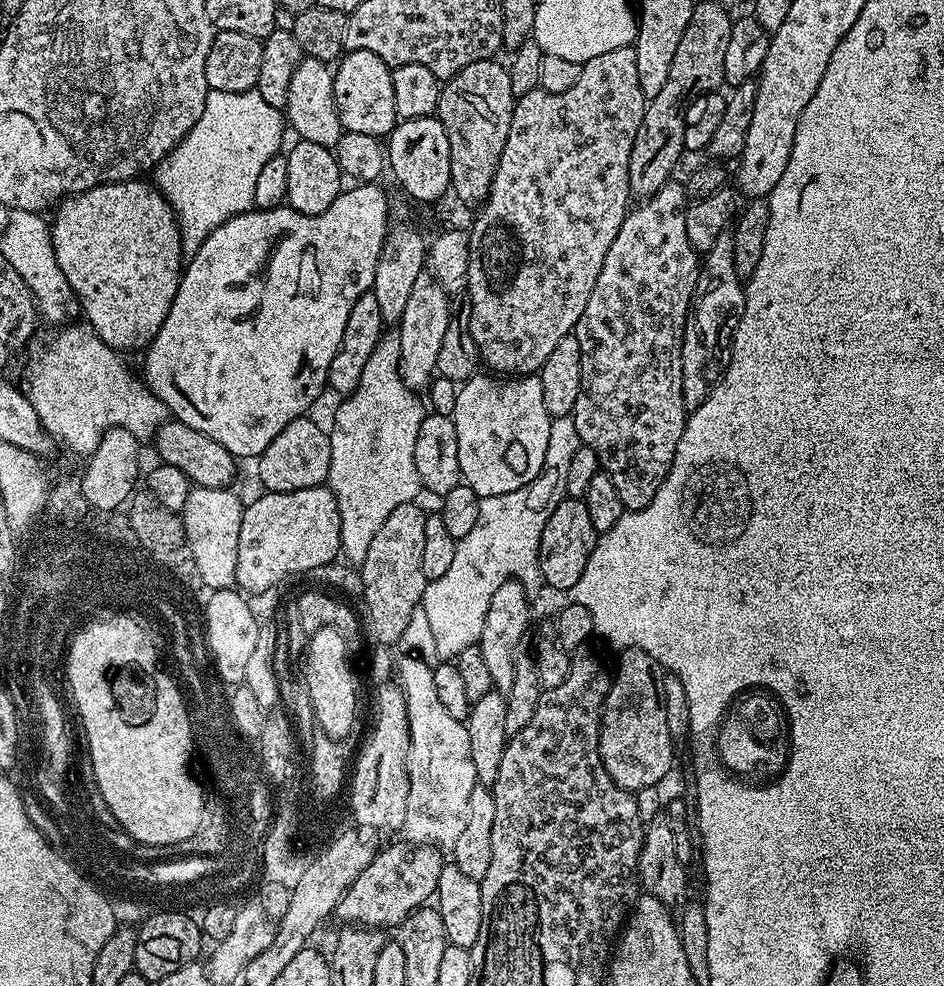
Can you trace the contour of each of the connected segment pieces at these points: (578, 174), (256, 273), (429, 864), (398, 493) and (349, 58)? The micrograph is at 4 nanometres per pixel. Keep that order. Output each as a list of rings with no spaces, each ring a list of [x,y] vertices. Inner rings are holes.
[[[629,46],[610,50],[606,54],[598,54],[598,58],[590,58],[580,65],[578,82],[570,86],[570,90],[562,90],[562,94],[550,94],[539,86],[533,92],[521,95],[516,101],[510,118],[510,134],[506,134],[506,146],[502,146],[502,158],[498,158],[498,168],[492,179],[490,192],[484,203],[479,205],[476,221],[467,229],[470,242],[470,266],[468,267],[468,286],[466,295],[472,303],[470,314],[470,334],[476,343],[479,359],[489,364],[491,371],[503,374],[508,378],[527,376],[539,373],[540,367],[550,358],[562,338],[573,335],[578,318],[582,318],[582,310],[586,310],[586,302],[590,302],[590,290],[594,290],[594,282],[598,282],[598,274],[602,274],[602,262],[606,262],[606,250],[610,250],[610,242],[618,234],[624,217],[630,211],[630,193],[628,190],[628,167],[630,166],[630,150],[634,146],[634,138],[638,134],[638,126],[642,122],[645,106],[644,91],[638,78],[638,62],[636,49]]]
[[[360,182],[352,186],[356,188],[345,187],[340,196],[334,198],[334,202],[330,202],[330,206],[326,206],[326,210],[322,210],[322,214],[317,216],[307,216],[287,206],[243,212],[222,222],[222,226],[211,232],[206,242],[202,242],[202,246],[191,253],[182,269],[178,294],[174,294],[174,306],[170,306],[170,314],[166,314],[162,330],[158,330],[158,334],[142,352],[142,379],[175,419],[186,422],[186,426],[191,426],[193,430],[202,430],[202,434],[210,434],[214,442],[222,442],[222,446],[226,446],[226,450],[230,450],[234,457],[259,458],[266,446],[270,446],[270,442],[274,442],[274,438],[278,438],[278,434],[282,434],[282,430],[290,426],[290,422],[311,413],[312,403],[328,388],[330,362],[334,362],[334,354],[338,354],[338,346],[342,346],[342,333],[346,330],[346,318],[350,318],[350,309],[357,298],[372,290],[374,270],[378,266],[378,258],[382,254],[382,246],[390,227],[388,196],[380,186],[376,182]]]
[[[392,844],[373,855],[370,866],[354,878],[344,897],[338,902],[334,913],[341,925],[374,928],[377,930],[395,929],[411,912],[425,907],[435,897],[438,874],[442,874],[446,856],[441,849],[430,844]]]
[[[385,334],[380,337],[378,346],[374,346],[374,354],[370,354],[370,359],[366,361],[362,378],[358,378],[358,386],[339,401],[340,405],[332,416],[332,428],[328,432],[330,474],[326,484],[338,504],[340,550],[349,565],[359,566],[364,561],[366,550],[370,550],[370,542],[374,542],[374,534],[378,534],[378,526],[390,518],[393,510],[398,510],[398,506],[403,504],[413,503],[416,495],[421,495],[418,466],[414,466],[414,438],[418,438],[418,426],[422,426],[426,408],[422,400],[420,405],[416,396],[419,395],[408,388],[400,376],[399,335]]]
[[[370,50],[345,51],[335,65],[332,81],[334,82],[334,102],[338,106],[338,118],[344,132],[387,138],[395,130],[398,117],[394,106],[392,68],[386,62],[382,62],[382,58],[378,58],[378,54],[370,54]]]

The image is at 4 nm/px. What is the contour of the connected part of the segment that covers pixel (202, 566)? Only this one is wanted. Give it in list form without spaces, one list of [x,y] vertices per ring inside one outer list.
[[[192,487],[182,513],[186,542],[194,558],[196,575],[208,590],[231,588],[236,584],[237,548],[245,505],[227,488]]]

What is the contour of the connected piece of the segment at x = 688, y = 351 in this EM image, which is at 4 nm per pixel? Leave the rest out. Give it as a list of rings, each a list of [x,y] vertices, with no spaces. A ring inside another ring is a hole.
[[[731,231],[718,234],[714,246],[703,253],[700,273],[682,338],[682,398],[685,409],[702,406],[714,385],[723,378],[732,357],[732,336],[744,313],[745,281],[734,270],[734,238]]]

